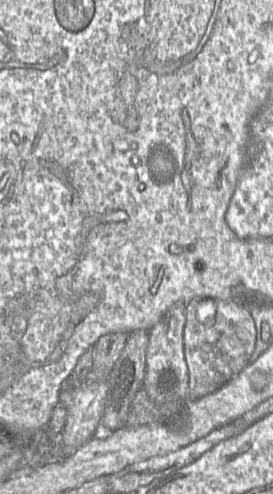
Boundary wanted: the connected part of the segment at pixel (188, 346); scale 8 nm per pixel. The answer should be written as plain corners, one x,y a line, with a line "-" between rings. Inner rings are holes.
194,298
186,303
184,354
189,372
188,400
213,393
250,364
256,328
250,311
235,301

